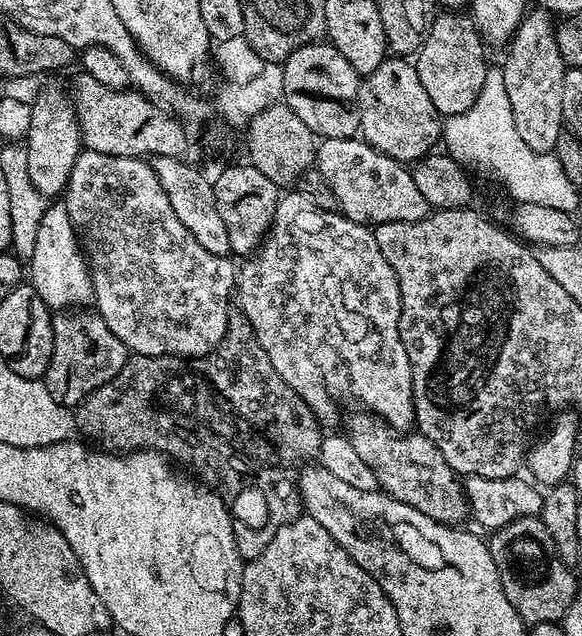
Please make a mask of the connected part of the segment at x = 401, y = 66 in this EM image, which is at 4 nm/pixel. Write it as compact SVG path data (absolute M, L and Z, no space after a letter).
M388 58L359 81L359 132L372 148L399 163L412 165L432 151L443 135L440 112L421 86L415 64L407 58Z

